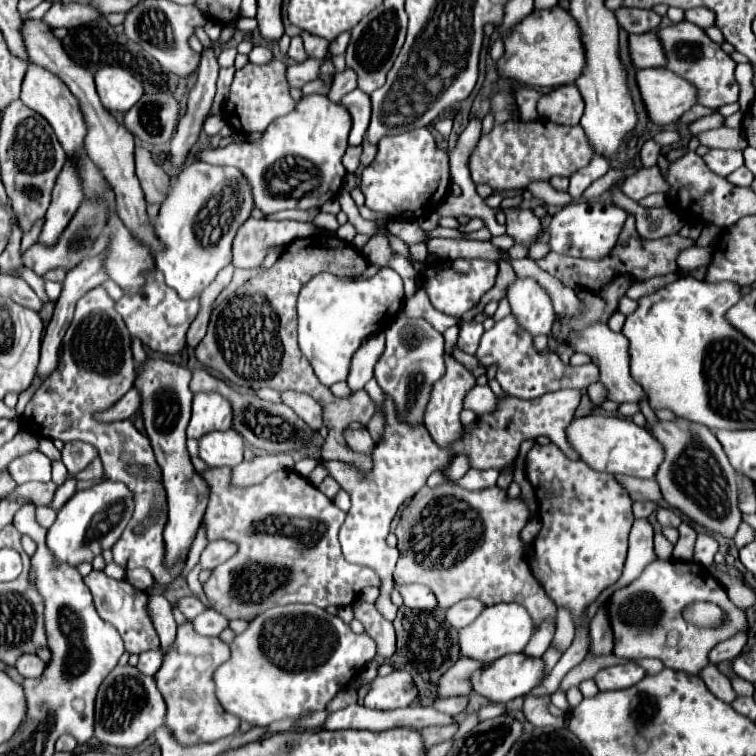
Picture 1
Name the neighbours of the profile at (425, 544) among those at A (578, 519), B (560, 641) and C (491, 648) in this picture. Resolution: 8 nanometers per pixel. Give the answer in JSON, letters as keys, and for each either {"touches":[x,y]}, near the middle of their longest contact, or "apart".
{"A":{"touches":[540,585]},"B":{"touches":[556,615]},"C":{"touches":[516,603]}}

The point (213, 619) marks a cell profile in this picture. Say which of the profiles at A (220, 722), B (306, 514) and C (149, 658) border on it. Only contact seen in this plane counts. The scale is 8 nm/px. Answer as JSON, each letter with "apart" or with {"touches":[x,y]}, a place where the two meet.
{"A":{"touches":[201,633]},"B":{"touches":[219,612]},"C":"apart"}

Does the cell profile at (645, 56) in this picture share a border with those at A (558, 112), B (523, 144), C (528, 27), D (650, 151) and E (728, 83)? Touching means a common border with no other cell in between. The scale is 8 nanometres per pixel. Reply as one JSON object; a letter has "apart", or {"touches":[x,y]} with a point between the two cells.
{"A":"apart","B":"apart","C":"apart","D":"apart","E":{"touches":[662,48]}}

